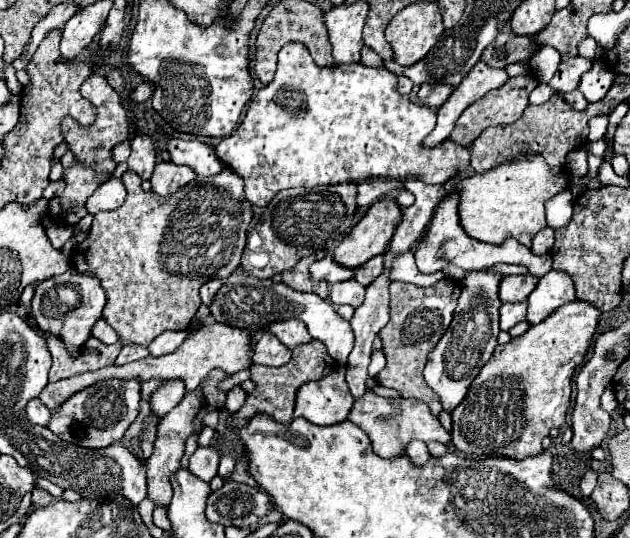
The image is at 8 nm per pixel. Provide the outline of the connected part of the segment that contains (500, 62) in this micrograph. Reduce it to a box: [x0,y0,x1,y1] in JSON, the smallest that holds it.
[481,24,531,68]

